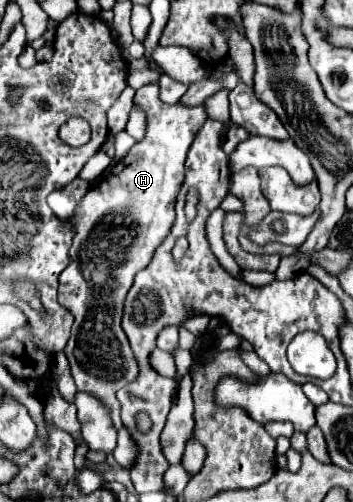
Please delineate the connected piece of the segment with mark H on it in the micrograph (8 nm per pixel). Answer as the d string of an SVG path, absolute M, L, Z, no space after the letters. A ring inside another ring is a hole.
M157 83L144 85L137 90L135 102L147 112L147 132L145 138L135 144L125 158L121 158L115 166L111 166L111 172L97 184L91 186L87 196L83 198L81 206L77 208L75 216L71 218L75 222L77 234L73 238L73 246L69 250L69 266L59 276L59 304L65 306L73 316L75 324L65 356L71 364L71 376L77 384L77 390L89 392L103 400L111 408L111 420L117 430L121 430L121 404L117 400L117 390L131 384L137 374L139 366L133 356L133 350L129 346L129 340L121 328L121 316L123 316L123 300L133 286L133 278L139 270L143 270L157 246L163 242L163 238L171 232L171 226L175 222L175 202L177 194L181 190L183 178L185 178L185 156L187 150L207 120L207 114L203 106L187 108L181 104L165 104L159 98L159 85Z

